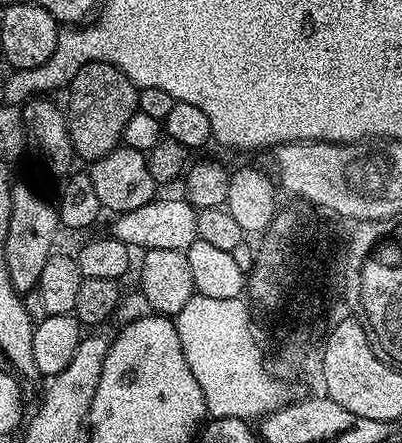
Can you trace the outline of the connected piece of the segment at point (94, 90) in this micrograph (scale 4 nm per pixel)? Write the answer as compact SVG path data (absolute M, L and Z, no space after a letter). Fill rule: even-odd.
M85 64L85 68L81 68L77 76L73 76L71 85L66 87L66 94L67 131L76 159L84 158L84 163L90 164L117 149L122 143L129 116L133 116L139 108L139 90L129 80L129 76L125 76L125 72L121 72L113 64Z

